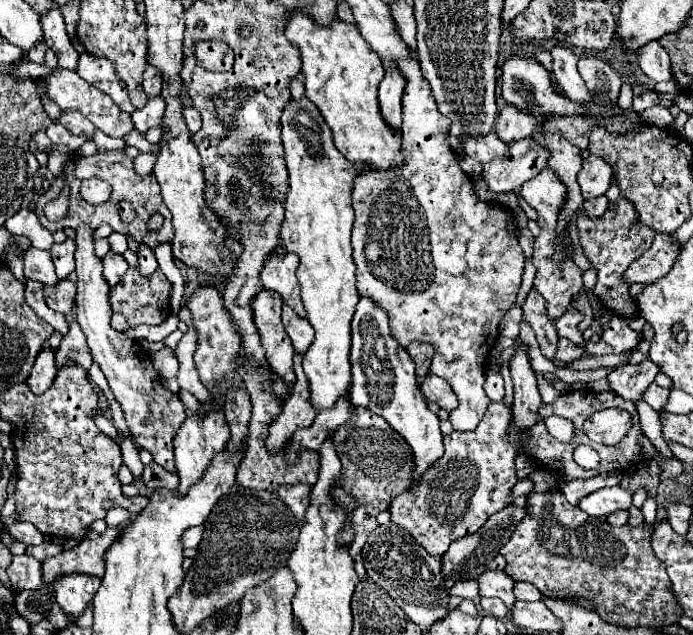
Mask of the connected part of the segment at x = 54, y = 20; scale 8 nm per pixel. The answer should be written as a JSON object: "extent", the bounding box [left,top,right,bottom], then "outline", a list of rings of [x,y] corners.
{"extent":[41,4,77,70],"outline":[[[55,4],[47,14],[41,16],[43,22],[43,32],[45,32],[45,44],[57,54],[59,58],[59,68],[75,70],[77,66],[77,50],[73,48],[67,32],[65,32],[65,22],[61,16],[61,6]]]}

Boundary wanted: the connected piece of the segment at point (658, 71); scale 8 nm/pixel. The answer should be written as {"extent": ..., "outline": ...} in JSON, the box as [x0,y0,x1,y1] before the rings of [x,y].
{"extent":[637,42,671,82],"outline":[[[649,42],[647,46],[643,46],[643,50],[637,52],[639,56],[639,68],[655,82],[663,82],[663,80],[671,80],[671,62],[667,52],[663,50],[663,46],[659,42]]]}

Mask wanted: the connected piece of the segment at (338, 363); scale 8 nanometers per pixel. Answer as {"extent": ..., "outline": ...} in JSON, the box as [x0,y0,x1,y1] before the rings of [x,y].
{"extent":[281,96,359,410],"outline":[[[307,96],[299,100],[291,98],[283,108],[281,140],[289,172],[281,242],[291,254],[299,256],[297,280],[301,284],[301,300],[307,310],[307,320],[315,330],[315,340],[303,356],[303,370],[311,386],[311,404],[317,410],[325,410],[333,408],[337,398],[351,388],[349,326],[359,302],[355,288],[357,266],[351,256],[351,184],[357,176],[357,168],[333,146],[333,136],[325,118]]]}

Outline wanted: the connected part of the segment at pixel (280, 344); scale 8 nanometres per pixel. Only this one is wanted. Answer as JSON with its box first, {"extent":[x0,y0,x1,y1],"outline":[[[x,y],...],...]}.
{"extent":[253,290,295,386],"outline":[[[261,290],[253,300],[253,314],[255,324],[261,334],[261,344],[267,354],[267,362],[275,370],[275,374],[287,382],[287,386],[295,384],[293,372],[293,354],[291,340],[287,340],[285,328],[281,324],[281,306],[283,300],[275,292]]]}

